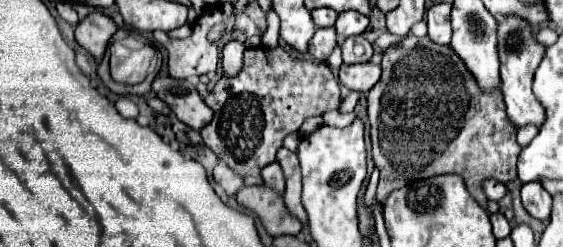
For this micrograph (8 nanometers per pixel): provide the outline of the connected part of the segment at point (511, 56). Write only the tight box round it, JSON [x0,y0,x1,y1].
[499,16,545,128]

